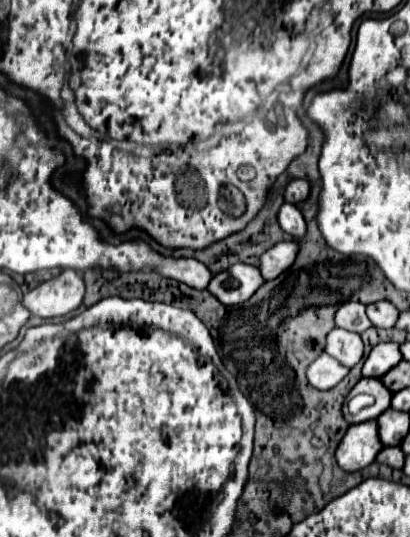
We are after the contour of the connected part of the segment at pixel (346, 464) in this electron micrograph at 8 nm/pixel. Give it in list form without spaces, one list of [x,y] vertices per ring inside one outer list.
[[[376,421],[350,425],[336,449],[336,461],[340,469],[344,469],[346,473],[360,471],[376,459],[376,453],[380,449],[382,449],[382,443],[378,439]]]

